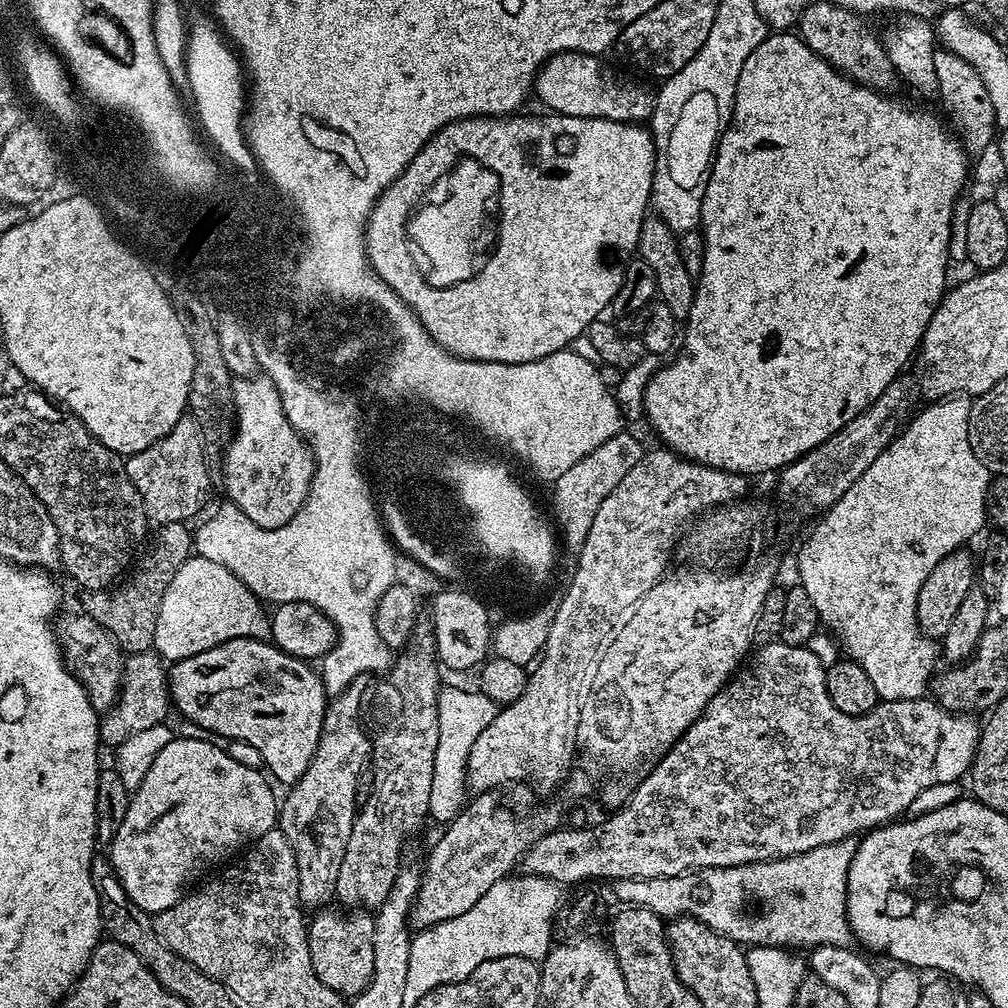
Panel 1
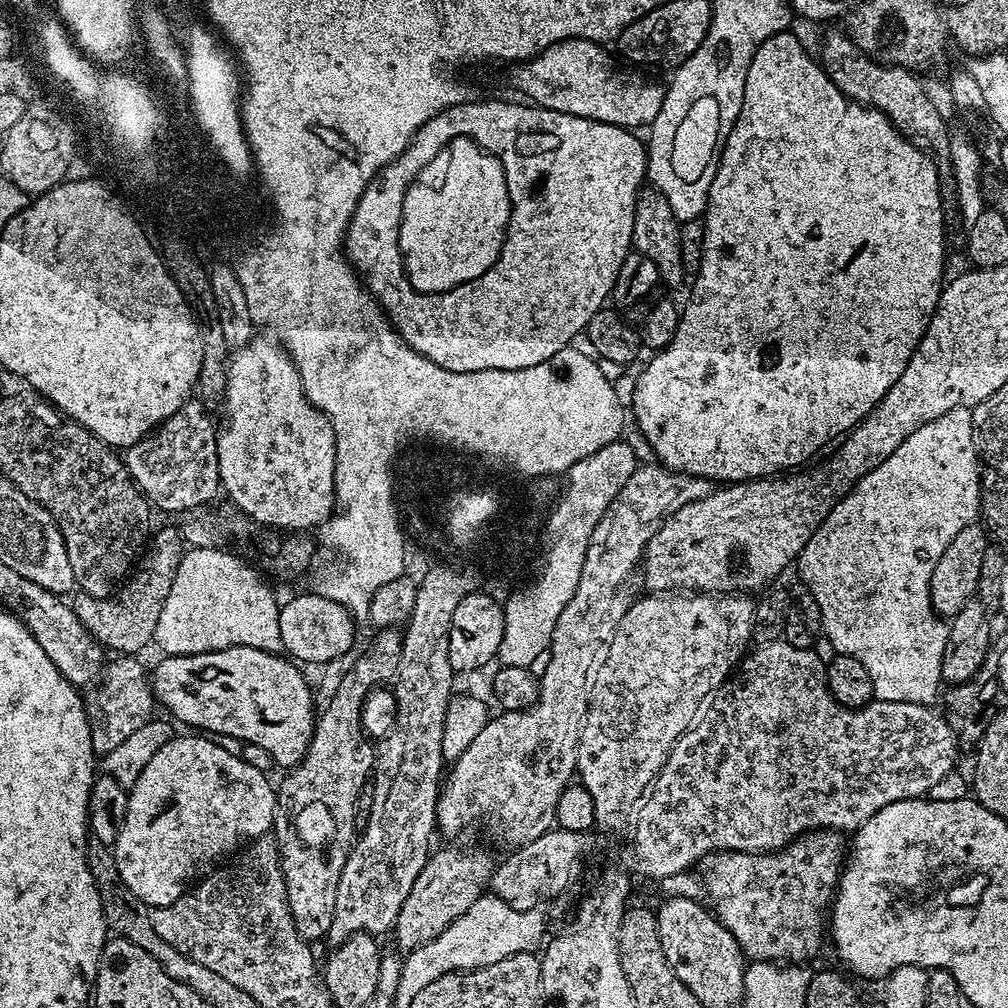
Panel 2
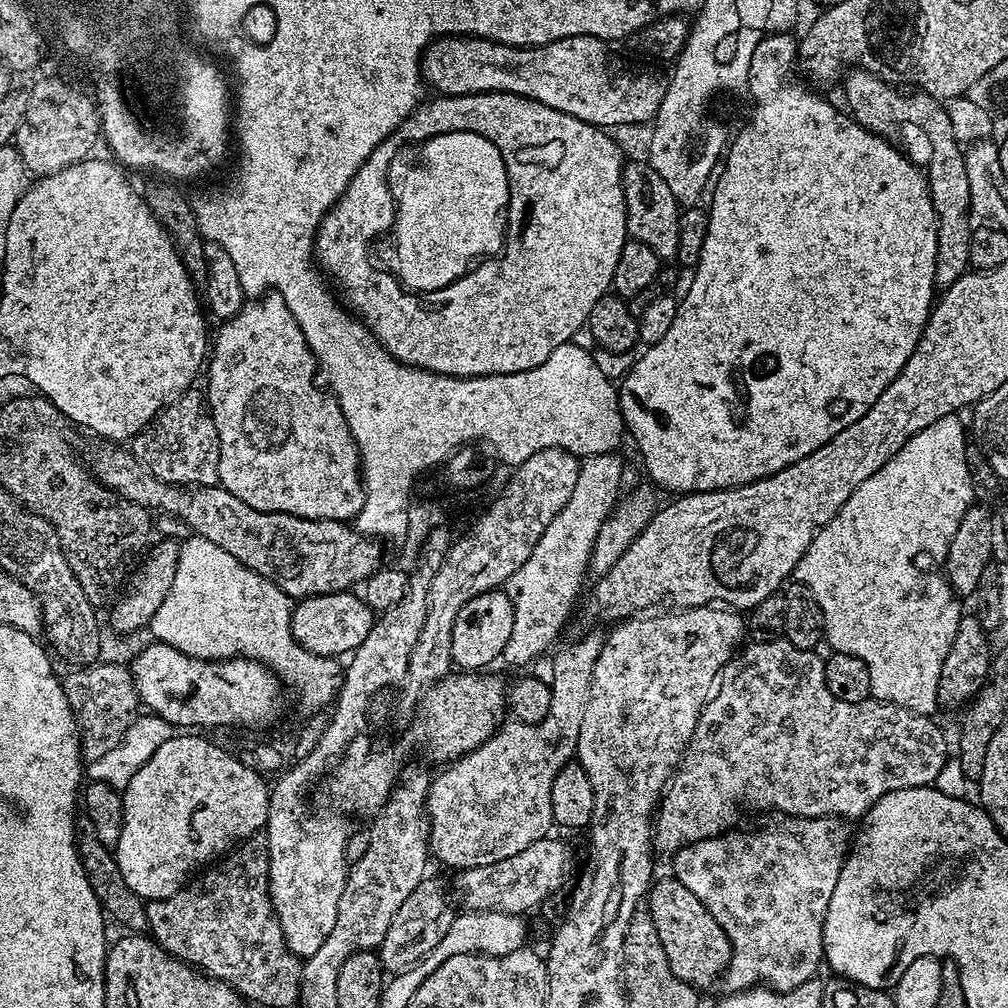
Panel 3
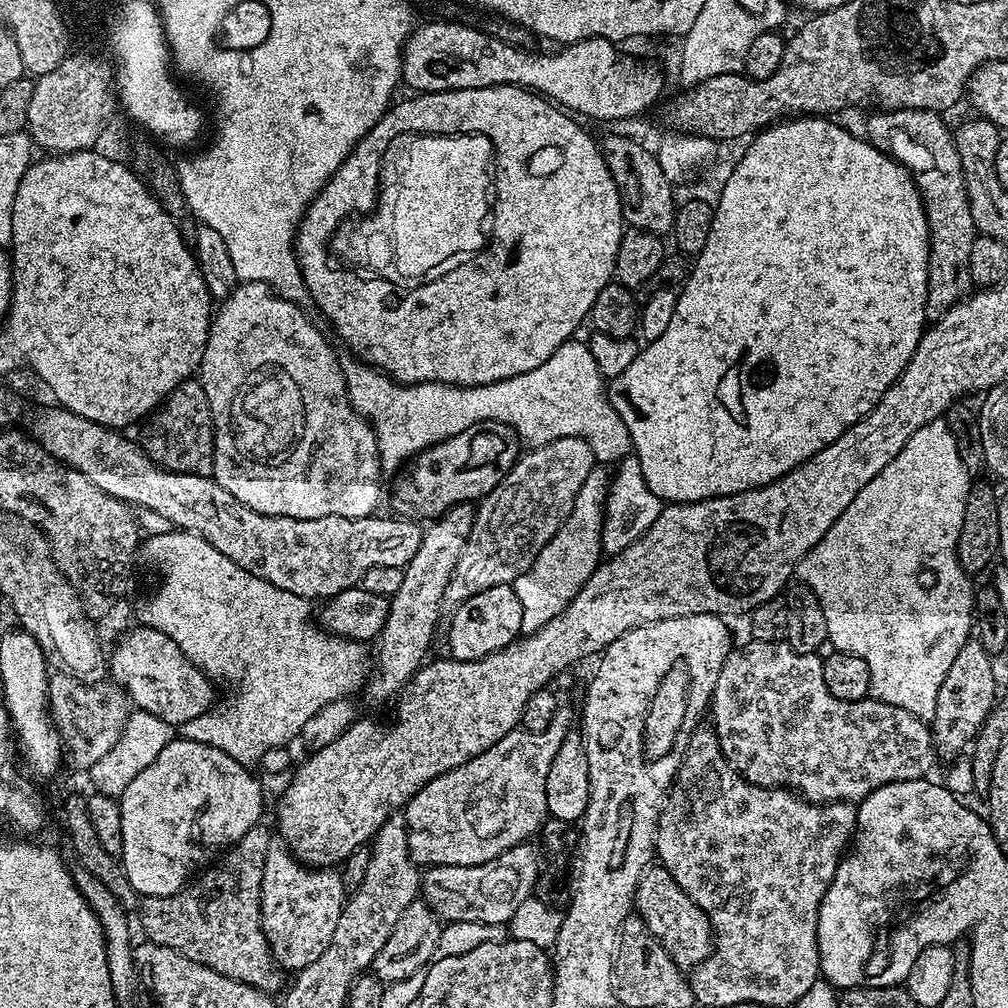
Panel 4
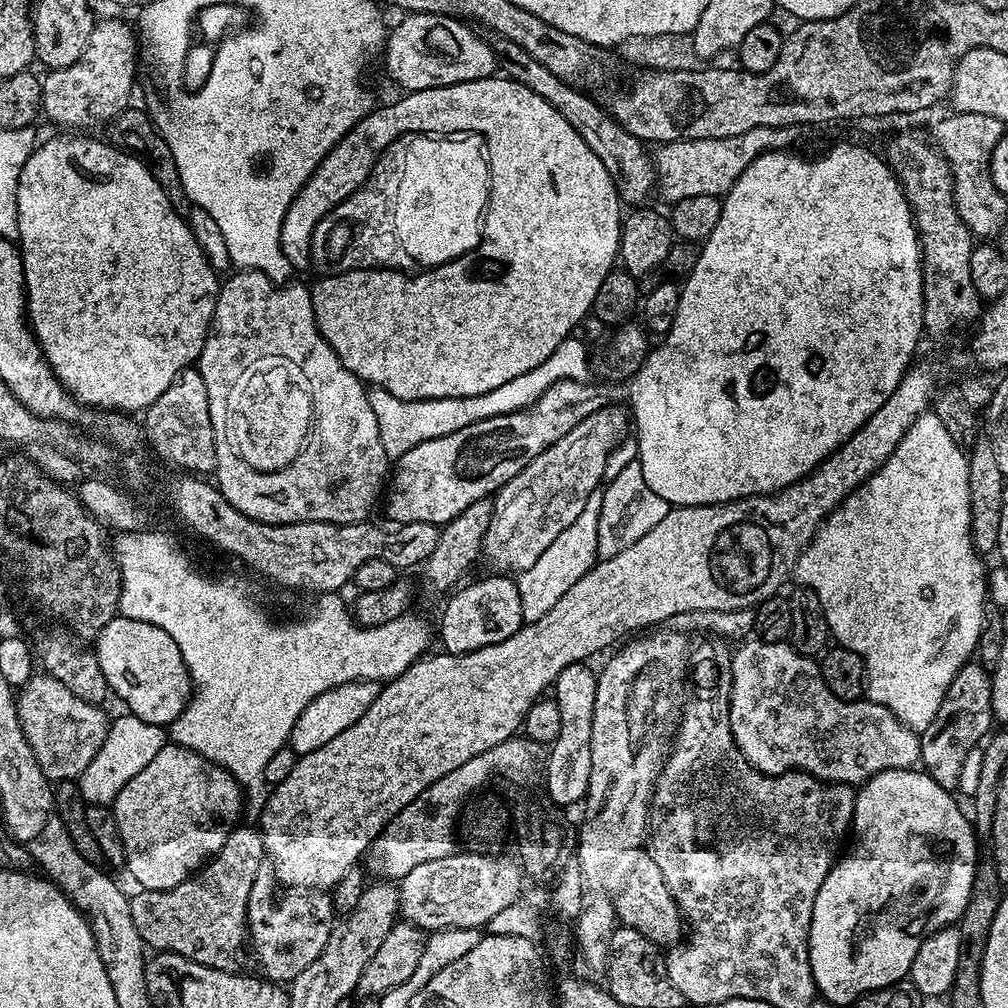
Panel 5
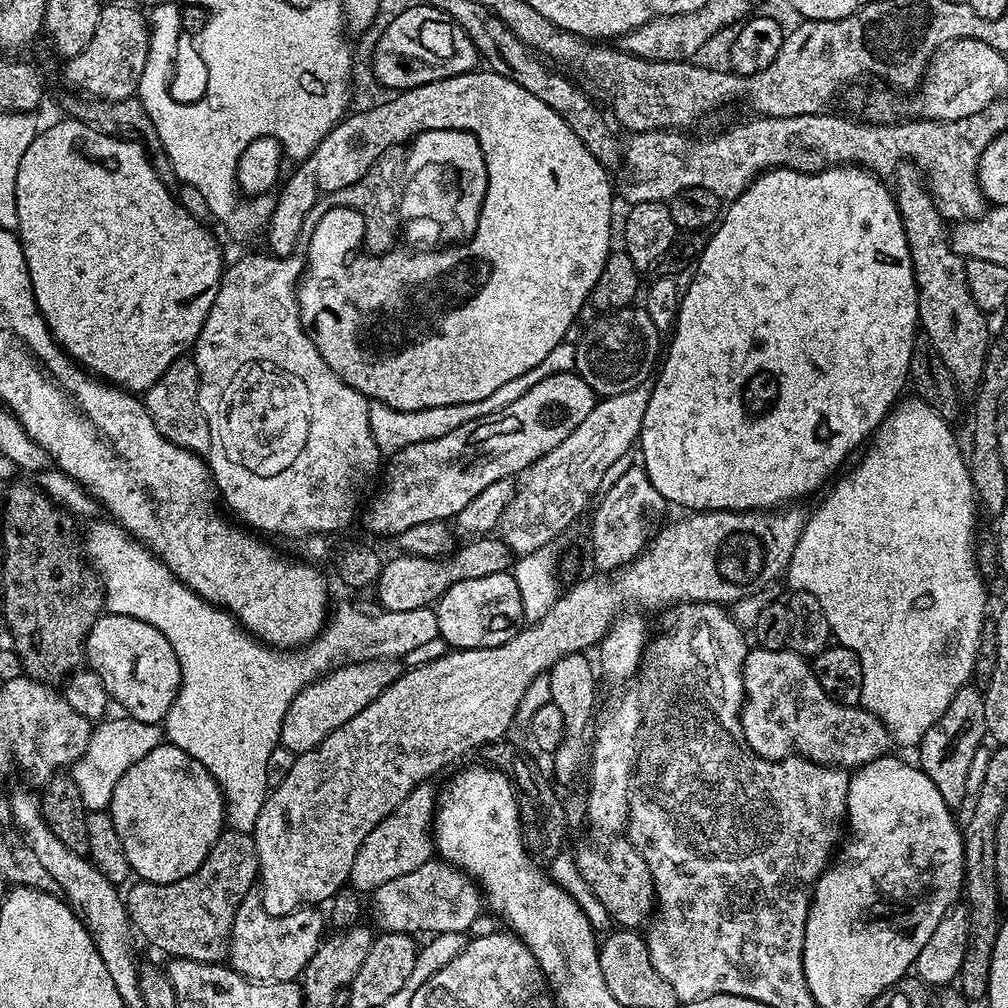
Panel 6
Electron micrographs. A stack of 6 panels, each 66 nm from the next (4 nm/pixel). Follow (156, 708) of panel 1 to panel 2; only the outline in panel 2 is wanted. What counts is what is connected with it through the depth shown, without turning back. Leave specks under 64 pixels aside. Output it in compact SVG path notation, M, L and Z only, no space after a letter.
M120 654L109 659L102 679L86 692L86 707L90 722L92 751L103 754L115 750L123 740L130 738L138 726L153 719L154 697L149 669L132 654Z

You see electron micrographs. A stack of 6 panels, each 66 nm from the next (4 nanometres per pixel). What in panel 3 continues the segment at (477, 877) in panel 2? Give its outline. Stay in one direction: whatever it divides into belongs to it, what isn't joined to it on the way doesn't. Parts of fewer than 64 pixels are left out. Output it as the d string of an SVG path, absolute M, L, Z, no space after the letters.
M426 878L418 886L414 886L414 894L402 902L398 914L390 922L390 930L386 930L386 938L382 938L378 949L380 966L388 974L399 974L410 970L414 965L425 960L442 942L446 930L450 930L454 919L454 911L448 905L448 896L438 881Z

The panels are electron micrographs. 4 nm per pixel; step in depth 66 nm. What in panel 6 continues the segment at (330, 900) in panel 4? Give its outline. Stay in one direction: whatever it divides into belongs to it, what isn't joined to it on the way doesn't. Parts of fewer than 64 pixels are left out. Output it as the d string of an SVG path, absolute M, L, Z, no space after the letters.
M259 891L248 892L242 898L242 906L238 906L238 914L234 914L227 963L239 976L257 984L299 981L326 936L326 916L320 911L319 907L305 906L285 916L271 916L262 906Z

